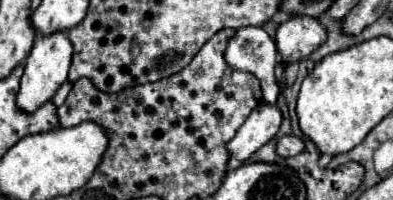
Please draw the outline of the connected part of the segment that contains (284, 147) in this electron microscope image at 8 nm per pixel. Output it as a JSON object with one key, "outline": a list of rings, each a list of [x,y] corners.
{"outline":[[[282,136],[282,138],[278,140],[278,154],[284,156],[284,158],[296,156],[296,154],[304,152],[304,148],[306,148],[306,144],[304,144],[304,140],[298,138],[298,136]]]}

